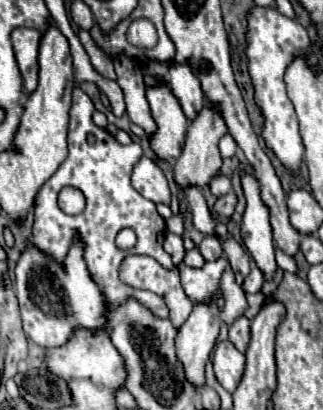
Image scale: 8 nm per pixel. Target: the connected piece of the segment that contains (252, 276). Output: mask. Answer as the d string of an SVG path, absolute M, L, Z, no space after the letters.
M252 266L250 274L244 278L242 290L244 290L244 292L248 292L248 294L256 294L256 292L260 292L260 290L262 290L264 282L266 282L266 280L264 280L264 274L260 272L260 268Z

